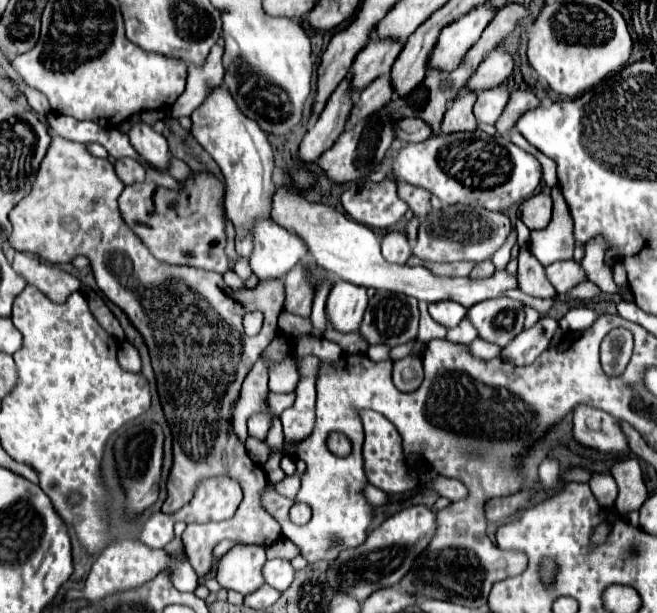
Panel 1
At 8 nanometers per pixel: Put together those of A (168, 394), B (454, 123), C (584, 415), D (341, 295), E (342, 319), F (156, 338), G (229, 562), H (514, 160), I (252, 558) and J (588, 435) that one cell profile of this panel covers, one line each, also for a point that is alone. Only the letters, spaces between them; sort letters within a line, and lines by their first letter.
A F
B
C J
D E
G I
H

